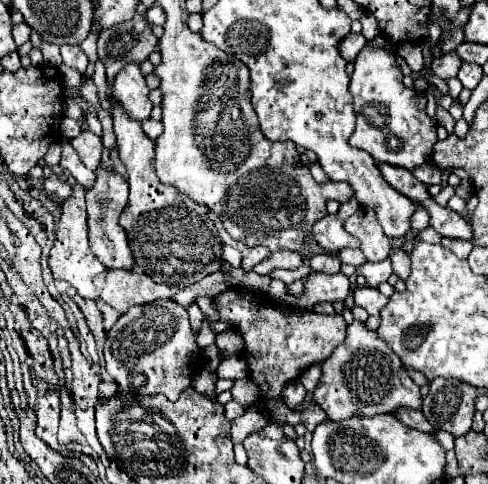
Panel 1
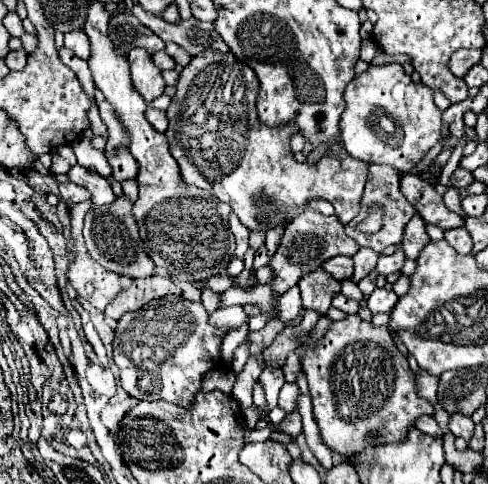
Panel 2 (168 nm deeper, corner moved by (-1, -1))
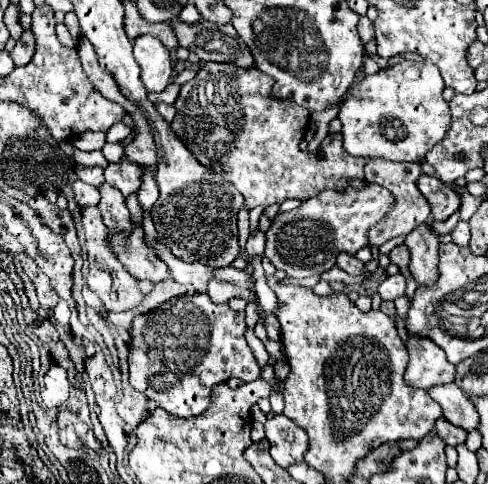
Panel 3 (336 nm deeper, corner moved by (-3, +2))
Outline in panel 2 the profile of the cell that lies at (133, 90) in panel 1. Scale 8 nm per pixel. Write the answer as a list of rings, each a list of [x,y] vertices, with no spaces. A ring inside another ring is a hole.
[[[134,48],[128,54],[128,62],[130,62],[130,72],[132,72],[134,88],[150,104],[166,88],[166,82],[162,78],[162,70],[152,62],[152,54],[146,52],[144,48]]]

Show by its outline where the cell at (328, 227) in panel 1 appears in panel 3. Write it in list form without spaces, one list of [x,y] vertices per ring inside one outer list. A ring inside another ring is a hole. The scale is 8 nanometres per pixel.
[[[368,184],[360,189],[340,191],[320,191],[316,197],[304,201],[298,209],[290,213],[280,213],[274,217],[272,227],[266,233],[266,257],[270,263],[284,271],[288,277],[314,277],[322,275],[330,267],[334,267],[338,253],[346,251],[354,255],[358,249],[368,245],[364,233],[368,227],[376,225],[384,219],[392,207],[394,197],[388,189],[377,184]]]

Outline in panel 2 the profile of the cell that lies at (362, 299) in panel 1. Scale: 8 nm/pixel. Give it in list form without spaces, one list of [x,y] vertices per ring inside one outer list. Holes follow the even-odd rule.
[[[376,288],[370,298],[368,298],[368,308],[372,310],[372,314],[376,312],[386,312],[390,314],[394,304],[398,302],[398,296],[394,290],[386,290],[386,288]]]

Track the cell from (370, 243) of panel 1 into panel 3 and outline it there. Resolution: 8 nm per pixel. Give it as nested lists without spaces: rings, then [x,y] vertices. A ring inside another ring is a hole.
[[[380,158],[368,159],[366,167],[366,181],[368,183],[378,183],[382,187],[386,187],[394,197],[396,197],[396,205],[392,209],[392,213],[388,213],[388,217],[384,221],[380,221],[378,225],[374,225],[372,229],[368,229],[368,241],[370,247],[380,247],[382,243],[406,235],[410,233],[416,225],[424,223],[430,215],[430,207],[426,203],[426,199],[422,197],[422,193],[416,189],[416,179],[420,177],[420,163],[392,163],[392,161],[380,161]]]

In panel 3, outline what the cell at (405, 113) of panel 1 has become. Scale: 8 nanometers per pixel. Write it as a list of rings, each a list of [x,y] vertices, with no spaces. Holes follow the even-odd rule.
[[[402,61],[392,67],[380,69],[374,75],[366,75],[354,89],[344,95],[340,103],[338,119],[342,121],[342,135],[344,135],[344,149],[352,157],[380,157],[386,161],[422,161],[424,155],[446,135],[450,125],[450,109],[448,103],[442,99],[444,81],[440,71],[430,61],[414,63]]]

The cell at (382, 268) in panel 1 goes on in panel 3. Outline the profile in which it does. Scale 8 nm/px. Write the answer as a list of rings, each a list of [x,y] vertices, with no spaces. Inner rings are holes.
[[[398,245],[398,247],[394,247],[394,249],[390,251],[390,261],[392,261],[392,263],[396,263],[400,269],[402,269],[402,267],[406,267],[406,265],[408,265],[408,261],[410,261],[410,255],[408,255],[406,245]]]

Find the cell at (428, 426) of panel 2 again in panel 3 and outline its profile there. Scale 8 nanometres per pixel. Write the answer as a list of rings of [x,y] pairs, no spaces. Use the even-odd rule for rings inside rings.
[[[440,417],[434,427],[436,427],[438,437],[440,437],[446,445],[456,447],[456,445],[464,443],[464,439],[466,439],[466,431],[464,431],[464,429],[456,429],[454,425],[448,425],[448,421],[444,421],[444,417]]]

